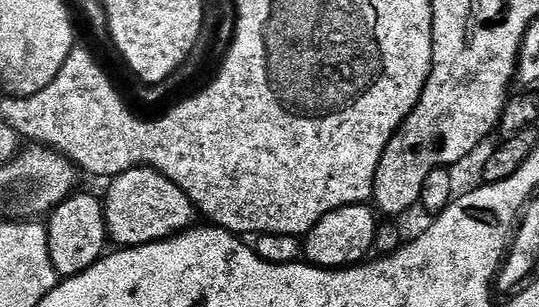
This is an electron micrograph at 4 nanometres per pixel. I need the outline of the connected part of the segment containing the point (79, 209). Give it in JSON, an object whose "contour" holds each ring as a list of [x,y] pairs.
{"contour":[[[83,190],[72,193],[49,213],[46,227],[51,264],[59,277],[67,278],[84,272],[105,253],[108,235],[103,201],[98,196],[96,198]]]}

